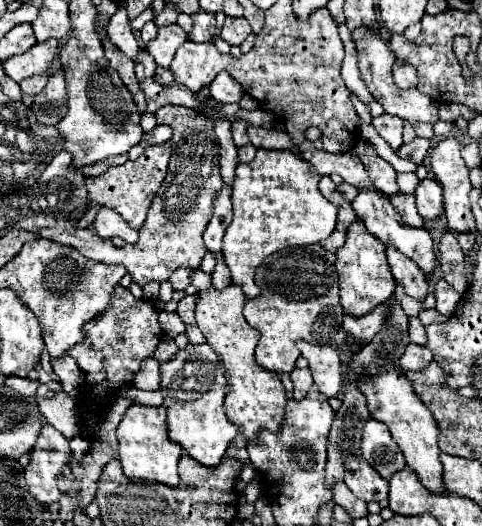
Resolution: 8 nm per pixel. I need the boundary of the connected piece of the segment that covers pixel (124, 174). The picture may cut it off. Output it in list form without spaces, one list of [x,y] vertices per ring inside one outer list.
[[[160,144],[160,146],[150,146],[138,160],[134,162],[126,162],[122,166],[114,166],[108,168],[104,174],[94,176],[94,178],[86,178],[86,186],[88,186],[88,198],[96,204],[102,206],[110,206],[112,210],[116,210],[132,228],[142,228],[144,220],[146,220],[146,212],[150,208],[152,198],[156,196],[164,174],[168,170],[168,158],[170,158],[170,144]]]

